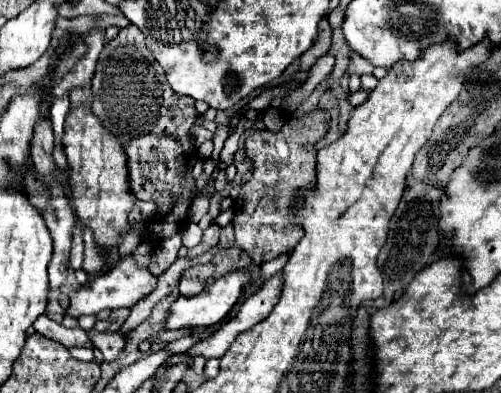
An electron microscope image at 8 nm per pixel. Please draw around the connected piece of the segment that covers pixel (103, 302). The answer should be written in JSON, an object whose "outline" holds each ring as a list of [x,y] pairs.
{"outline":[[[126,256],[120,262],[116,262],[114,268],[106,270],[98,278],[90,280],[88,286],[78,288],[70,294],[70,308],[66,314],[78,318],[82,314],[98,314],[100,310],[116,310],[116,308],[132,308],[138,300],[146,298],[158,284],[158,276],[154,276],[146,266],[140,266],[134,256]]]}

